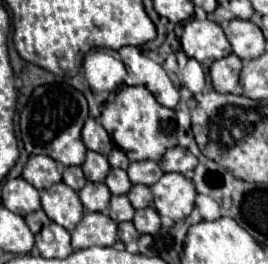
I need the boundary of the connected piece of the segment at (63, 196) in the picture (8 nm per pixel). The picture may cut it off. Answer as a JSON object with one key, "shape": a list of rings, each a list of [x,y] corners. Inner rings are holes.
{"shape":[[[56,183],[54,187],[42,189],[42,209],[44,213],[58,225],[62,225],[66,231],[74,231],[74,227],[84,217],[84,207],[78,197],[78,193],[68,187],[66,183]]]}

